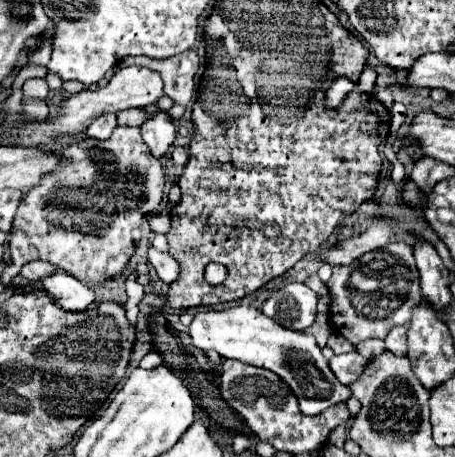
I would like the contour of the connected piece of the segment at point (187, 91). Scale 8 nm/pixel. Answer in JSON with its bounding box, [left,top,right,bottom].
[121,49,199,105]

